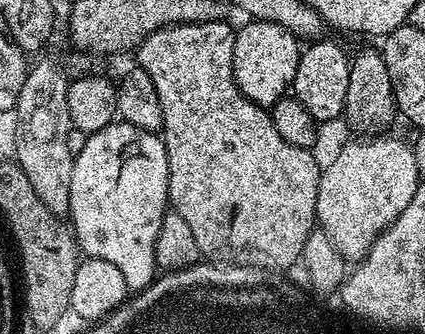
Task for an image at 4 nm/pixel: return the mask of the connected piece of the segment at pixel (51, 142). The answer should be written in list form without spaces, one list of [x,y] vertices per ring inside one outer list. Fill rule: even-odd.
[[[50,61],[36,62],[29,68],[26,83],[23,84],[17,101],[16,115],[19,119],[19,133],[16,143],[16,161],[26,172],[39,199],[50,211],[59,217],[67,216],[70,201],[70,180],[73,174],[75,154],[69,145],[69,135],[74,128],[69,109],[70,77]]]

